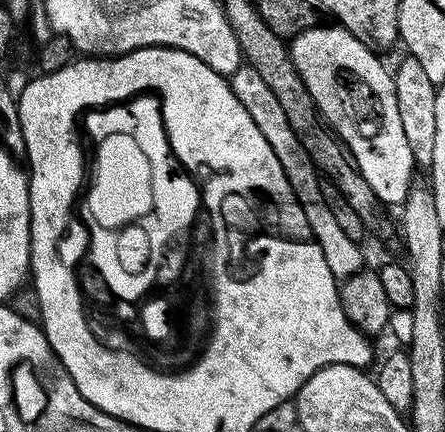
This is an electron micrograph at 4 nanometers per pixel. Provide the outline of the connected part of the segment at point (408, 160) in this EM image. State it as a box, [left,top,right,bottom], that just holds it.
[291,25,416,206]

